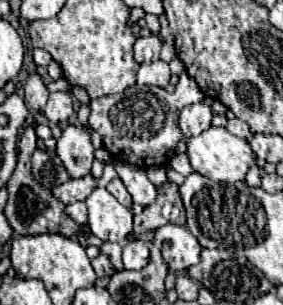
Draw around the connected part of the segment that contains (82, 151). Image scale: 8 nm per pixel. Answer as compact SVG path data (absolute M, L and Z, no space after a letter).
M69 124L61 138L57 140L57 156L61 158L63 166L67 168L71 178L79 178L91 172L93 164L93 144L91 134L81 124Z

